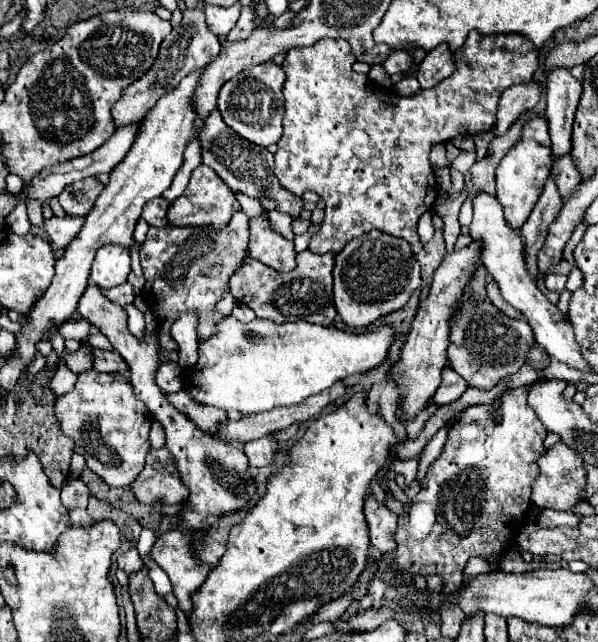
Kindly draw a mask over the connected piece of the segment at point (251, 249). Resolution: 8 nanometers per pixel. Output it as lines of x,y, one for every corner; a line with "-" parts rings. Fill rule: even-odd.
264,215
250,219
248,255
256,257
264,265
268,265
268,267
272,267
274,271
280,271
280,273
288,273
288,271
292,271
292,267
296,267
294,241
288,241
282,235
274,233
266,225

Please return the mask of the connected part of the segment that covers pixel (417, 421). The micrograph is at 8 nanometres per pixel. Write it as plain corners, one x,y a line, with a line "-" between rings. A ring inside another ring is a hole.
430,403
422,413
418,413
412,421
408,421
408,423
404,423
404,427
406,427
406,433
408,433
408,439
416,439
420,433
422,433
422,429
424,429
424,423
430,419
430,415
436,411
436,405
434,403

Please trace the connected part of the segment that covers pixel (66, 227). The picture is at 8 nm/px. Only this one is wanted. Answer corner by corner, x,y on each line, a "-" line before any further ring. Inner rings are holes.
52,217
44,221
44,229
50,235
54,247
64,249
74,239
74,235
80,231
82,223
84,223
84,217
66,217
66,219

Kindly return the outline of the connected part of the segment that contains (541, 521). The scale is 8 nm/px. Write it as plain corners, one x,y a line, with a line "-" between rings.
544,509
540,515
538,515
538,521
536,525
538,527
558,527
578,525
580,517
574,515
574,513
568,513
568,511
554,511
554,509

